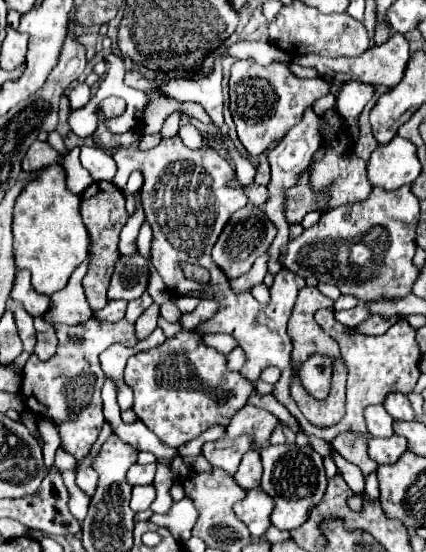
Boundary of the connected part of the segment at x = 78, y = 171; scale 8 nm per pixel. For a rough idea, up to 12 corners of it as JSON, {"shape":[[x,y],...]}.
{"shape":[[80,147],[70,150],[62,160],[68,174],[68,188],[74,194],[94,182],[82,168]]}

